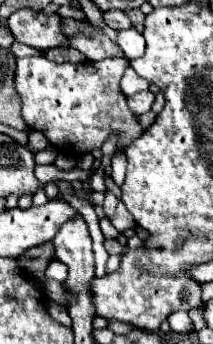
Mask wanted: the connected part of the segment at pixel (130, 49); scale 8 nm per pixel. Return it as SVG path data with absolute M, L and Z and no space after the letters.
M133 27L117 31L117 43L119 43L119 47L123 49L123 53L127 55L129 61L133 61L133 59L137 59L145 53L145 39Z

